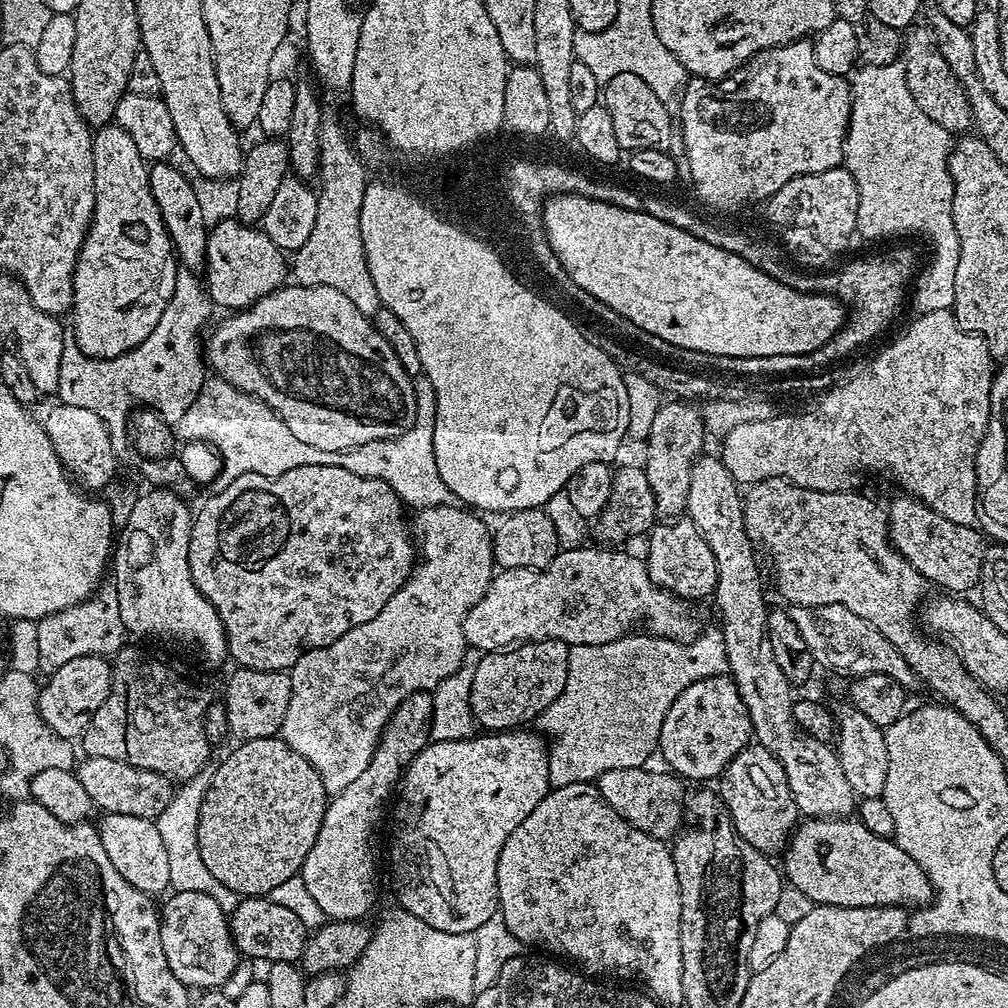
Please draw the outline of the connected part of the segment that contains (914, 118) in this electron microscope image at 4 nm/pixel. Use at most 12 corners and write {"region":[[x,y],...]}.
{"region":[[903,63],[857,67],[843,167],[856,231],[936,257],[919,314],[954,302],[953,137]]}

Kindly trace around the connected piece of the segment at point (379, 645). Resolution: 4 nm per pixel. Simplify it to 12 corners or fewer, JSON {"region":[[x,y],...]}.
{"region":[[443,504],[362,626],[290,670],[278,735],[329,797],[470,648],[492,533]]}

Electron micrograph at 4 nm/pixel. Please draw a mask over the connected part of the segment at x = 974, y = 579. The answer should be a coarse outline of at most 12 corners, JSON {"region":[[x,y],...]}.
{"region":[[921,500],[887,505],[888,539],[929,585],[979,585],[985,533]]}

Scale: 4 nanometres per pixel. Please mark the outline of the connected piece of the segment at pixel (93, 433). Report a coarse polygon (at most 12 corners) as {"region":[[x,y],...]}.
{"region":[[53,404],[42,423],[81,489],[107,489],[118,454],[102,418]]}

